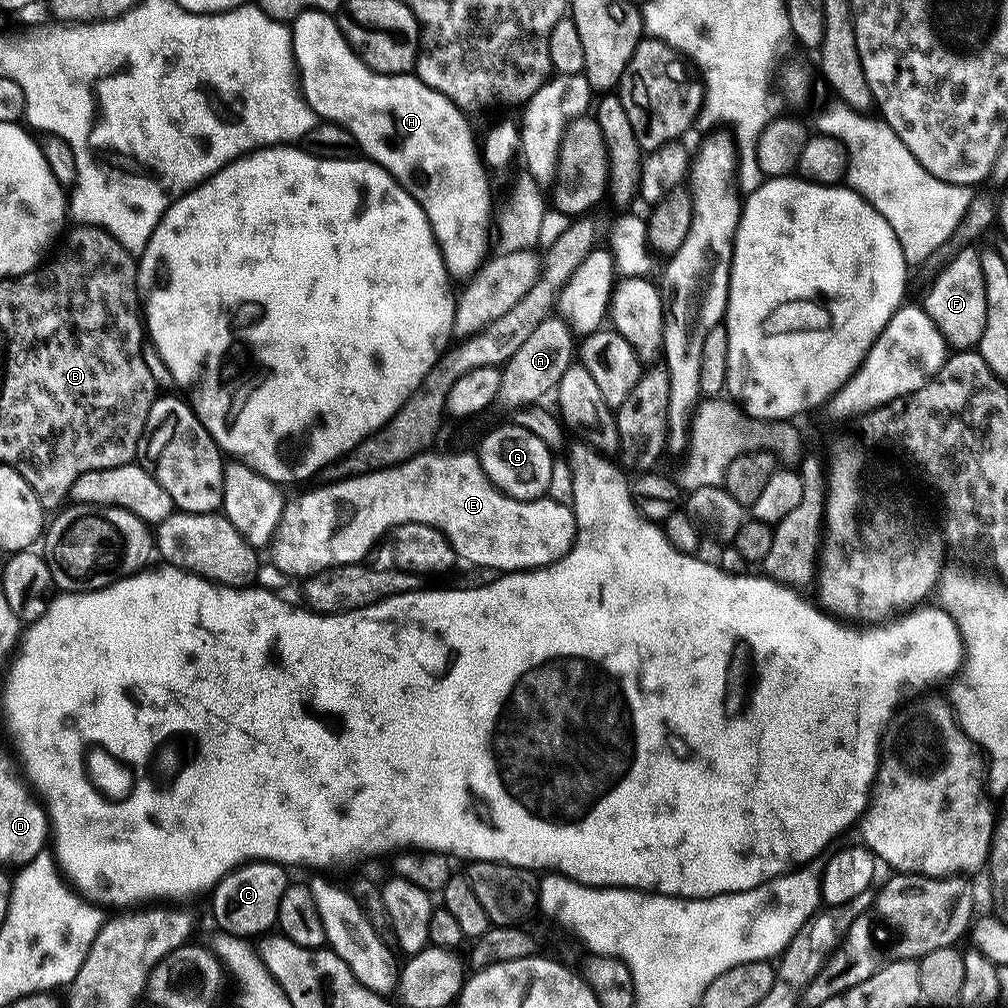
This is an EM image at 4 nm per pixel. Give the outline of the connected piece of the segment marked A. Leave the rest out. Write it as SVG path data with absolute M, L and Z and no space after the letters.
M556 314L547 316L538 330L534 330L534 334L530 334L530 338L526 338L526 342L522 342L508 363L503 365L499 403L505 404L508 410L515 410L535 405L547 392L551 393L577 355L578 344L575 339L572 341L572 334L574 332L568 320Z

